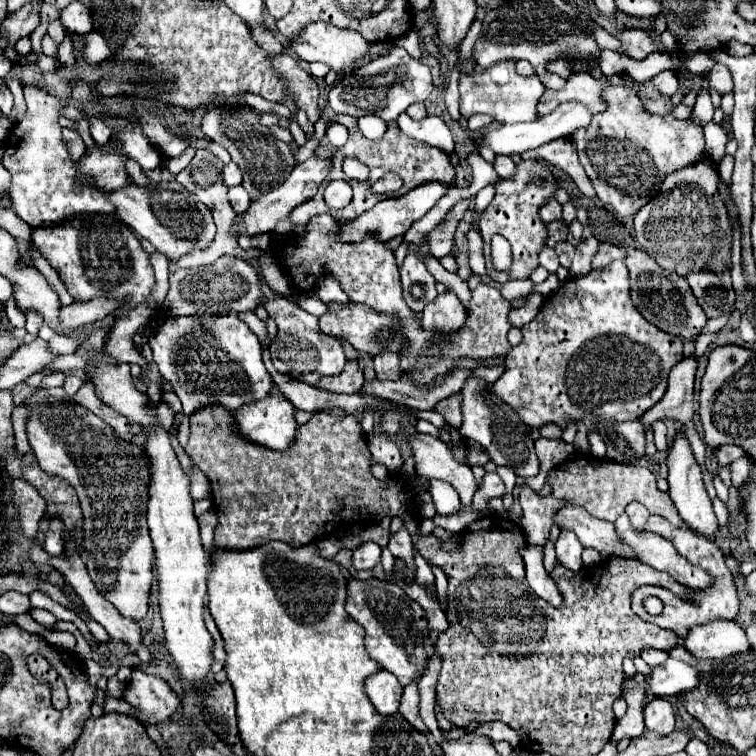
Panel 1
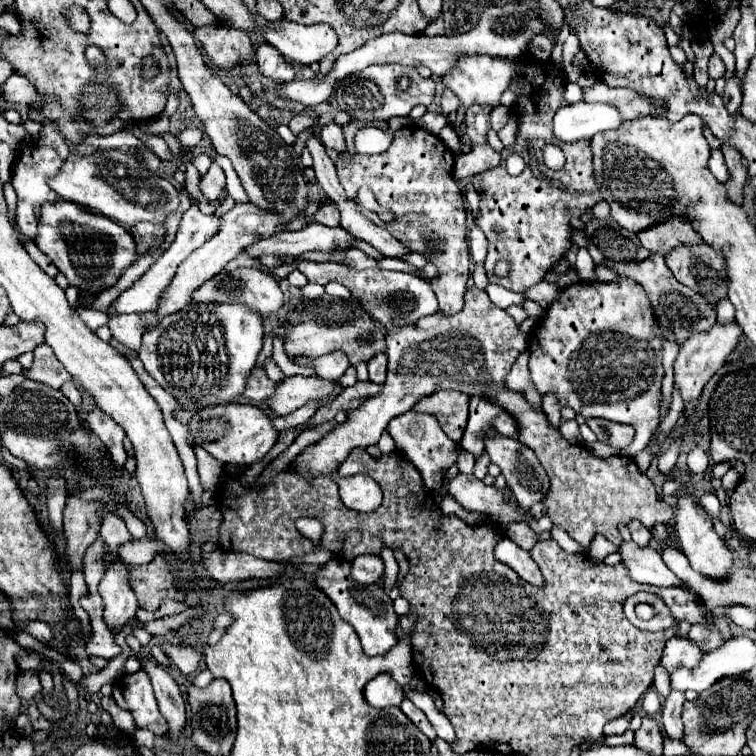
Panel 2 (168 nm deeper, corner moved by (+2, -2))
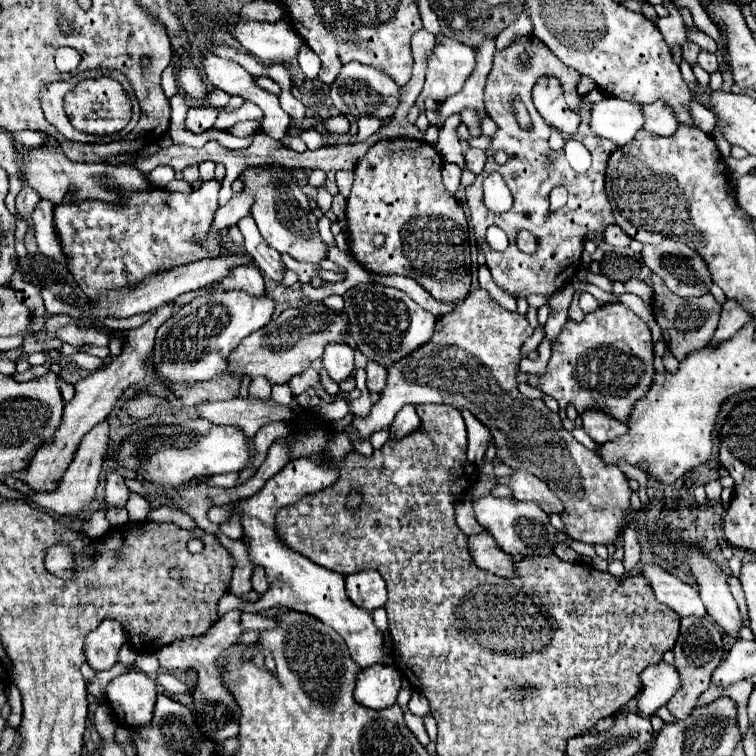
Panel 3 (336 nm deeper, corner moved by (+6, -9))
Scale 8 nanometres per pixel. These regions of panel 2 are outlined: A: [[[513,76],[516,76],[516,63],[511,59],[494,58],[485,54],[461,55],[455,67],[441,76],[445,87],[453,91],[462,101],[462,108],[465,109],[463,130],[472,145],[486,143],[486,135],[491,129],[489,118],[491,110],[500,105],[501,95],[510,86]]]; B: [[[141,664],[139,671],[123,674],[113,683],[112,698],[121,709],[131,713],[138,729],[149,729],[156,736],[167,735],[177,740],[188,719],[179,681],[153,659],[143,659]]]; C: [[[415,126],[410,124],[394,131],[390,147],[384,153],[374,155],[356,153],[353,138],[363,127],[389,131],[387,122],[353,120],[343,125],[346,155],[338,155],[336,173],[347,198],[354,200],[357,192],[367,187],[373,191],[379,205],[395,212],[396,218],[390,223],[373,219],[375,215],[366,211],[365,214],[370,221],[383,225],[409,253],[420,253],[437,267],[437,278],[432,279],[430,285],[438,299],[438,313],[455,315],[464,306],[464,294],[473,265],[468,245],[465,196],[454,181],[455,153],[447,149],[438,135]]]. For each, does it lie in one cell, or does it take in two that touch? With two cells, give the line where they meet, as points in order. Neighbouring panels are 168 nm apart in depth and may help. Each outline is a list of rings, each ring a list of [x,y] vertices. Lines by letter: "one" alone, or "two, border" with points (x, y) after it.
A: two, border (492, 107), (473, 103), (465, 109)
B: two, border (142, 667), (149, 677), (158, 710), (166, 720), (166, 734)
C: one

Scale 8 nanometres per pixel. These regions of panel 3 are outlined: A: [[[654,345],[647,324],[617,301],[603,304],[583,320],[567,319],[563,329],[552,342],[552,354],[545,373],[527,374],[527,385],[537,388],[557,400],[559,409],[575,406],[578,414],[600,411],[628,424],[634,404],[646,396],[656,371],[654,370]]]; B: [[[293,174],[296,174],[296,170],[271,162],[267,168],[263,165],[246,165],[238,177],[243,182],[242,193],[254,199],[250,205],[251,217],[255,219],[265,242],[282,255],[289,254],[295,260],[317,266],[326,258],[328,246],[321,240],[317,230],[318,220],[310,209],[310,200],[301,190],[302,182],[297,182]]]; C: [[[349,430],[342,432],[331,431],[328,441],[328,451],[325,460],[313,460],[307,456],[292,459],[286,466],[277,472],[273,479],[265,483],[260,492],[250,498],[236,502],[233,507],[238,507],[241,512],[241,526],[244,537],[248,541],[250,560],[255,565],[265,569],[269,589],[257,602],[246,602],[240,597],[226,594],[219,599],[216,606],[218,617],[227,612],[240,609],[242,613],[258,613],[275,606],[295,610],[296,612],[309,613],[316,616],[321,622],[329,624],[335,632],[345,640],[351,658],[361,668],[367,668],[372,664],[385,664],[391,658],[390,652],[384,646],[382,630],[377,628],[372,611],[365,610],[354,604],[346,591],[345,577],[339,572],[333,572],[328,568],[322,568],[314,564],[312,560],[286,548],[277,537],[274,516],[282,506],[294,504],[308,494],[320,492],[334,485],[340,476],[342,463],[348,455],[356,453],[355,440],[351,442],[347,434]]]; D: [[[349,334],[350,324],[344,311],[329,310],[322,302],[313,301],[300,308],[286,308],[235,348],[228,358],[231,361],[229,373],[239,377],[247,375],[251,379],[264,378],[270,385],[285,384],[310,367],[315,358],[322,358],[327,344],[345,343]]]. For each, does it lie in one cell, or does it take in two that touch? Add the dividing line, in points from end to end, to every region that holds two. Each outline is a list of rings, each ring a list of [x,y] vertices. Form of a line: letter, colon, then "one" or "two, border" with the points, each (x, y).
A: one
B: one
C: one
D: one

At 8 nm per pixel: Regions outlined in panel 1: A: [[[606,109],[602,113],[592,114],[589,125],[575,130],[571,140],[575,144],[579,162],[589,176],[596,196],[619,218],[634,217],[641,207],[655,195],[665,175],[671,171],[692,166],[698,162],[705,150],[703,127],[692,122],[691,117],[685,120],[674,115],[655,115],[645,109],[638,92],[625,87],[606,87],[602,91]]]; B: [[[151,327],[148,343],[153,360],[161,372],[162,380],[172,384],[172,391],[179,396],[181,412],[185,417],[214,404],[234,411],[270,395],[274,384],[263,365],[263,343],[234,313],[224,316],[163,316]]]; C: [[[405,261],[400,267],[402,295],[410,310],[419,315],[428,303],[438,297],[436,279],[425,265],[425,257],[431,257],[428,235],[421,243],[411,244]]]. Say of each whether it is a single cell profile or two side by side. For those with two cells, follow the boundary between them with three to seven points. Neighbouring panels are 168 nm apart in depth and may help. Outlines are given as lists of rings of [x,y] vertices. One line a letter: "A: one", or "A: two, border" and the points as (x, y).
A: one
B: one
C: one

